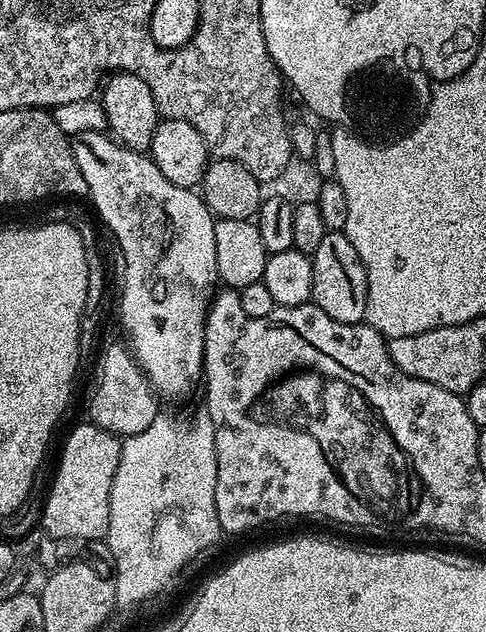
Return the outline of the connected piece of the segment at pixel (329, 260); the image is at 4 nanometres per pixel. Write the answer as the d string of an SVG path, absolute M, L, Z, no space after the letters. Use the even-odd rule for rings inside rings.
M327 231L311 256L313 258L312 304L339 323L362 324L367 311L367 271L363 267L363 259L359 259L359 251L351 247L351 239L347 239L344 232Z

